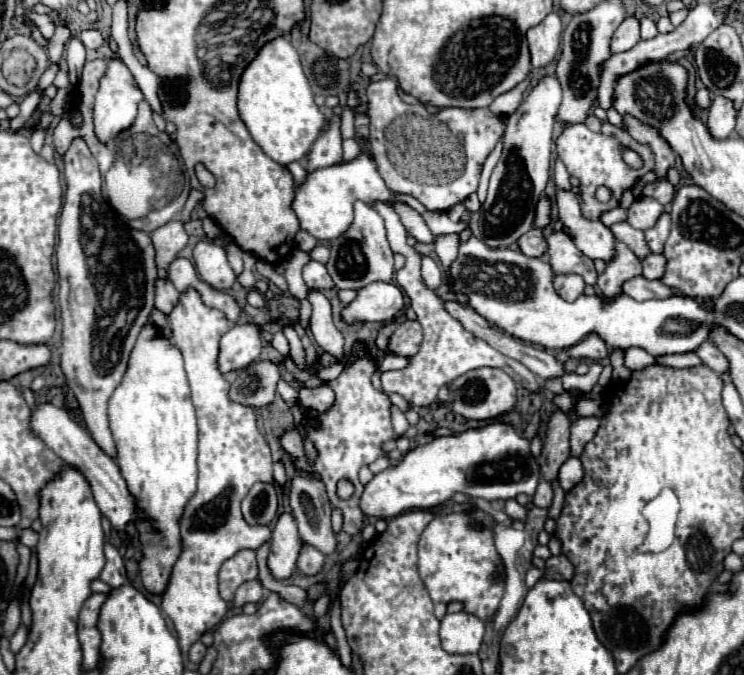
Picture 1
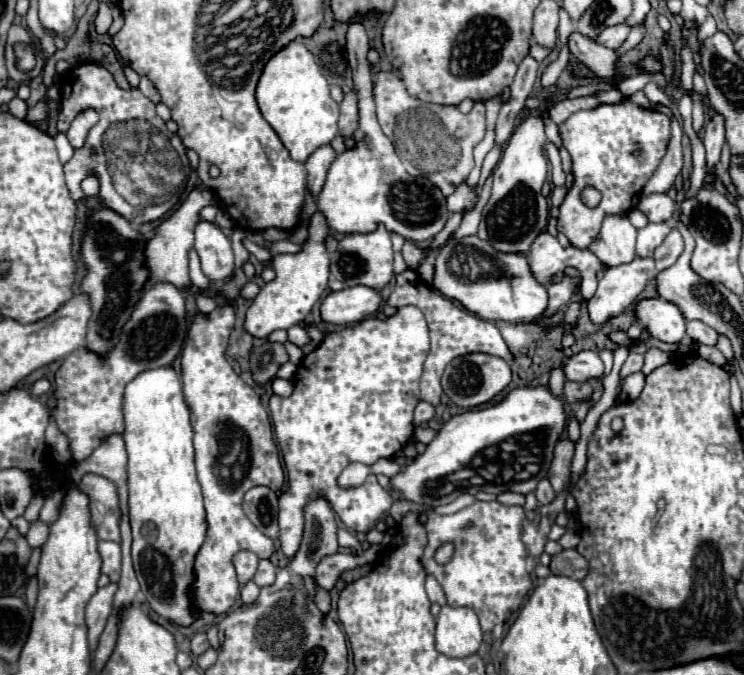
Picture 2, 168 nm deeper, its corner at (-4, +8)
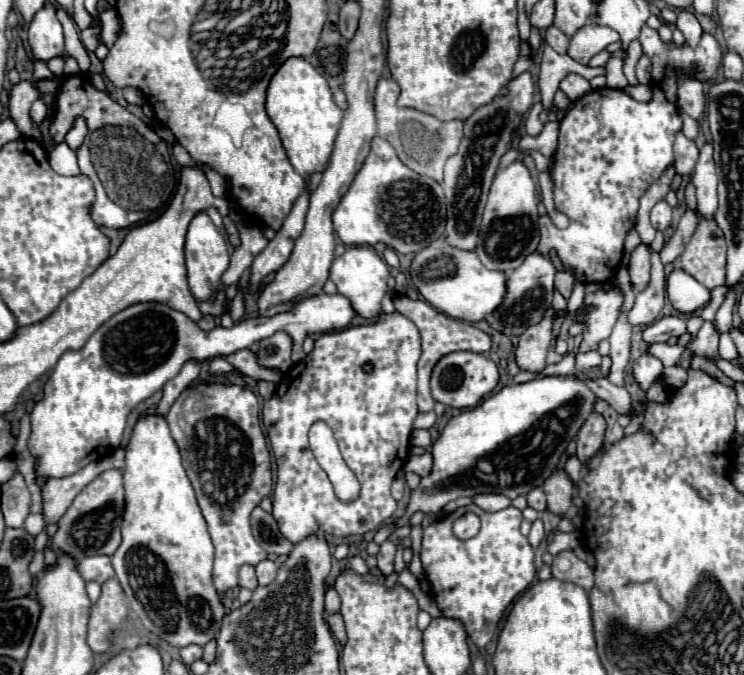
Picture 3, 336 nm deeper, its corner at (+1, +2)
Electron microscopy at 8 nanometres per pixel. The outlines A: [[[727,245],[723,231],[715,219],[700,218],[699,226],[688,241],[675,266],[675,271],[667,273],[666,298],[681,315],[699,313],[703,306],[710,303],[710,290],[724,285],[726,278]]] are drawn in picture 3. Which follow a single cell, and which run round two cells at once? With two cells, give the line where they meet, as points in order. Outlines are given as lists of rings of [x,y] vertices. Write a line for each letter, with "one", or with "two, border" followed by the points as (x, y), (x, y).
A: two, border (677, 266), (683, 268), (709, 290)

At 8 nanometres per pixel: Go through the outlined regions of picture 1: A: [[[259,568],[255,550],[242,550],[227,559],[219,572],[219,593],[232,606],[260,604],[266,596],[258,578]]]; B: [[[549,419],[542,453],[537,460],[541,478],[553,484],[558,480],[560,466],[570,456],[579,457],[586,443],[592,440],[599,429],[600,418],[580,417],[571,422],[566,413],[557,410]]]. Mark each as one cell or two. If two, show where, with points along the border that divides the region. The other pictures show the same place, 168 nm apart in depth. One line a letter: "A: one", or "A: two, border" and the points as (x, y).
A: two, border (257, 578), (246, 580), (235, 591), (231, 603)
B: two, border (571, 422), (569, 424), (571, 455)

